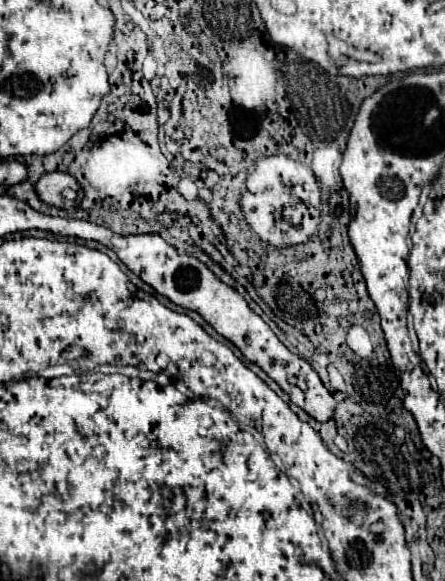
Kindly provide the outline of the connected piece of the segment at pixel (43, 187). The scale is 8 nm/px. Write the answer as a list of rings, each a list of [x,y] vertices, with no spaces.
[[[44,173],[38,183],[34,185],[38,197],[52,207],[58,209],[72,209],[80,203],[80,185],[76,183],[76,179],[72,179],[72,175],[68,173]]]

